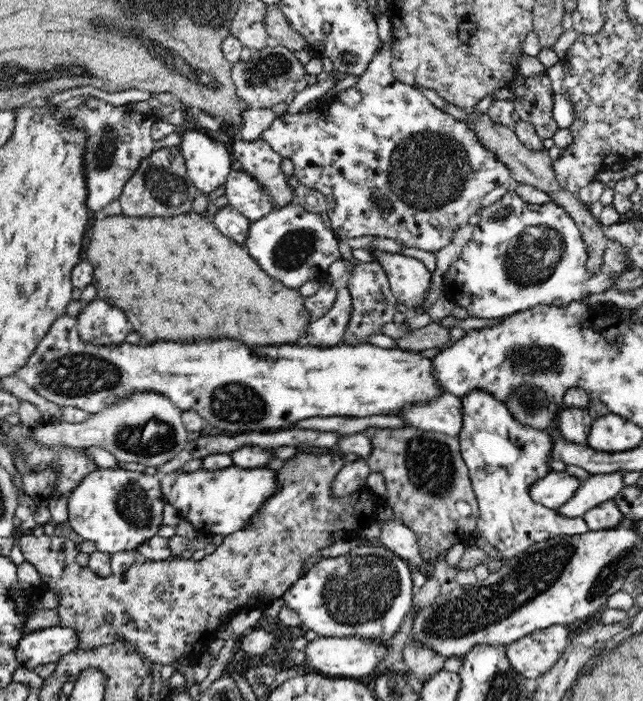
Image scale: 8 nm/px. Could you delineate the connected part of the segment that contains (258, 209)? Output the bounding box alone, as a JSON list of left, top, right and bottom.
[225,169,277,220]

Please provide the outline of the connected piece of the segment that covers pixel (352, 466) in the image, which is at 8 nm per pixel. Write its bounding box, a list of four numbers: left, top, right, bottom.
[332,459,370,499]

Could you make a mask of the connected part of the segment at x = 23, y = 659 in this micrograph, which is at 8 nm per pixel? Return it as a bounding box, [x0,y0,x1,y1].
[16,625,78,669]

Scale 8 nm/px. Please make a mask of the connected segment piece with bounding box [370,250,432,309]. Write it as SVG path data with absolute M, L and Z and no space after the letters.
M370 250L374 261L378 262L386 272L392 294L398 303L409 308L420 308L426 304L426 294L430 290L432 273L416 258L401 253Z

